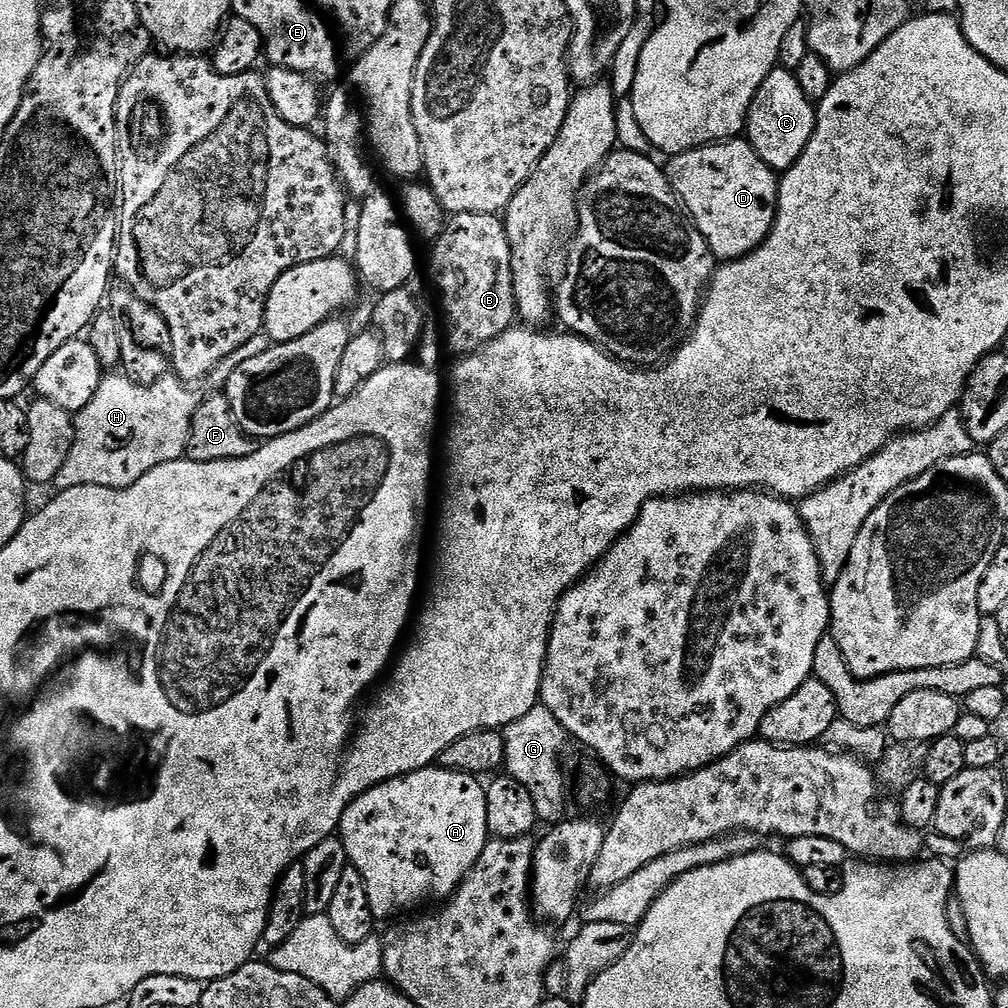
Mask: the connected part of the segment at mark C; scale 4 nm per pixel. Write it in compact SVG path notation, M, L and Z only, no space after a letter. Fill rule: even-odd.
M777 66L764 79L748 111L746 139L773 172L783 174L802 158L802 150L806 150L806 142L814 134L816 109L814 101L806 98L802 86L798 86L795 71Z

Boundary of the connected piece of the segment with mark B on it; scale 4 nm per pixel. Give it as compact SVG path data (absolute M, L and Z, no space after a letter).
M453 215L444 231L436 237L432 250L436 304L444 311L444 317L440 320L440 328L432 323L425 327L418 345L418 360L424 367L435 369L447 348L460 352L456 354L479 353L484 345L513 327L518 313L512 277L512 251L499 215Z

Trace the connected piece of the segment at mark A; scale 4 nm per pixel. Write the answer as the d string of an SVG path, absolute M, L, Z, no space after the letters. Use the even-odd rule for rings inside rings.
M439 766L423 768L417 772L388 780L384 784L375 784L373 788L366 790L358 798L354 798L342 814L338 835L346 846L349 865L356 868L358 874L362 874L362 882L366 882L366 894L370 894L370 910L373 917L377 921L388 920L391 916L398 915L403 908L412 908L415 904L426 903L427 900L444 902L456 895L456 890L460 887L464 876L474 866L474 862L478 862L482 850L488 845L490 839L488 823L486 822L486 788L477 777L465 772L451 772Z

